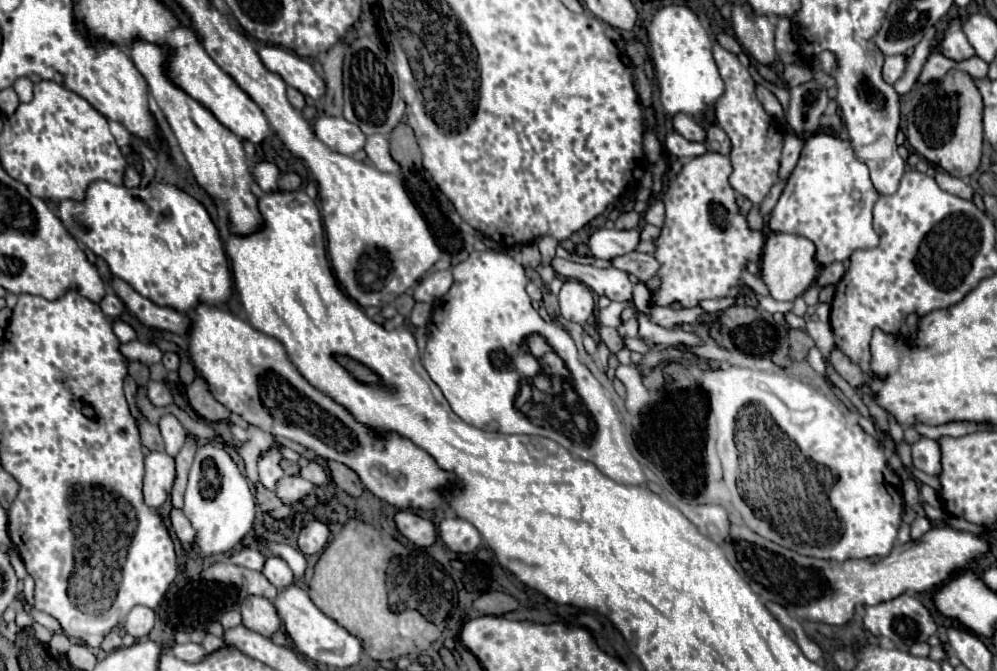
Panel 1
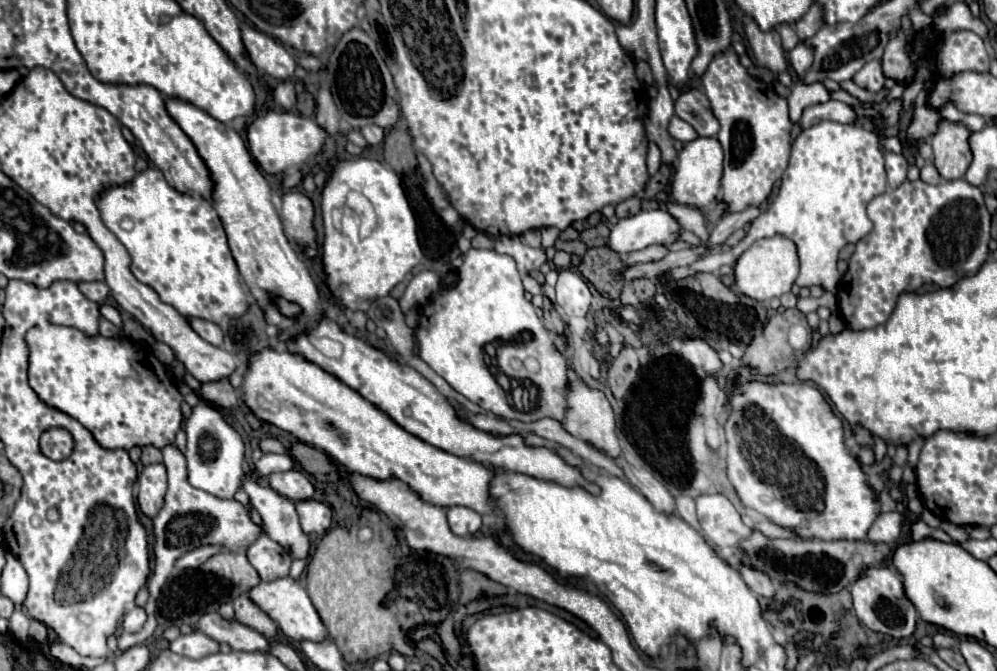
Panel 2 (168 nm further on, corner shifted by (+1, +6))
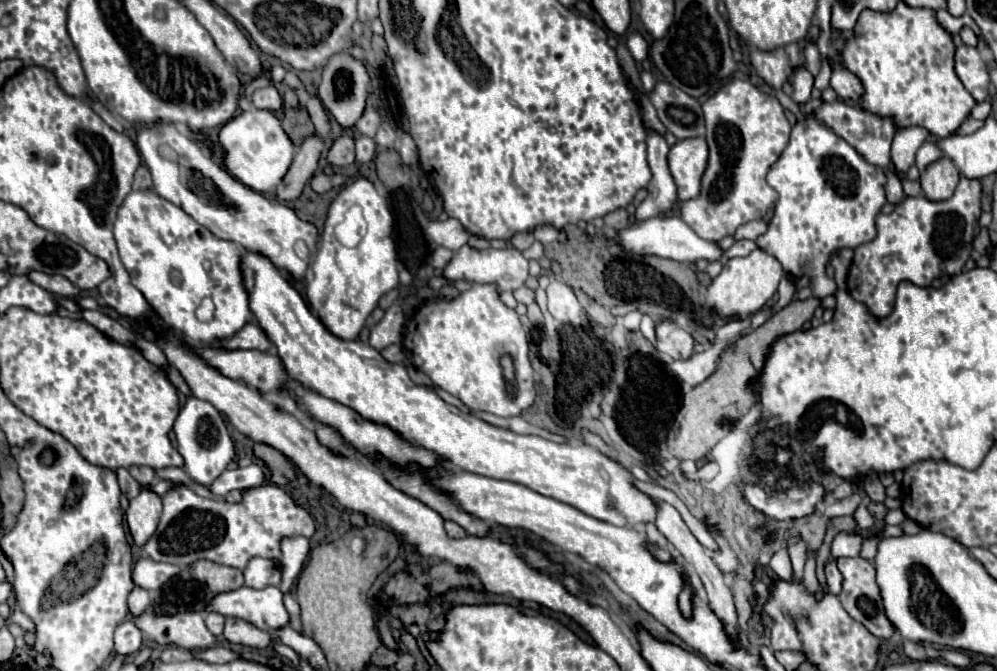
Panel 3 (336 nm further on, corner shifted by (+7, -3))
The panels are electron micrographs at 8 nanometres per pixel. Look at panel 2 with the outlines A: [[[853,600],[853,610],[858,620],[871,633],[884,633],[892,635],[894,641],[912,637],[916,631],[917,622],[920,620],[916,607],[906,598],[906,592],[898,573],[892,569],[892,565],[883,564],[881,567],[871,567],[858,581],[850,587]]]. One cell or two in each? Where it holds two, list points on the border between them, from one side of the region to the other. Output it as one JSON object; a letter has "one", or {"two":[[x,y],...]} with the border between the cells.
{"A":"one"}

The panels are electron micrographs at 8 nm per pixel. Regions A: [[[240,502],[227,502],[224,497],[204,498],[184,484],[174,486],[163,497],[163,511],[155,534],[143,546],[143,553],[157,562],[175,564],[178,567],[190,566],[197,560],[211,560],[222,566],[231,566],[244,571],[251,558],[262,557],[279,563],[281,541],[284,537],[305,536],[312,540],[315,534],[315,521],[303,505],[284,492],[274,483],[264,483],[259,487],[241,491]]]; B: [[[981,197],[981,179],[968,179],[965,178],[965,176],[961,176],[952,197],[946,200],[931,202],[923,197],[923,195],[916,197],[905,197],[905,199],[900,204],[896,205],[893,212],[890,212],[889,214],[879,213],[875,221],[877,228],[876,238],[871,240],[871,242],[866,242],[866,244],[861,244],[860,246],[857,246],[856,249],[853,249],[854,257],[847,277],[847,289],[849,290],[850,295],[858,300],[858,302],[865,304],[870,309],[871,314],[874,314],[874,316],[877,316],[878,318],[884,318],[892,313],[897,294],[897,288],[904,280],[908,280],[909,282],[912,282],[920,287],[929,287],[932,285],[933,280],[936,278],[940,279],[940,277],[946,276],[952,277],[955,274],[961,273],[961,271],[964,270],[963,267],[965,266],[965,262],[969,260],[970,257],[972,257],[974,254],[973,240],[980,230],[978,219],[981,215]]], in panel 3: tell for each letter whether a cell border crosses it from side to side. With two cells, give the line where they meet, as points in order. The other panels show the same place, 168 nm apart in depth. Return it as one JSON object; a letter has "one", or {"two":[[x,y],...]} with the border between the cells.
{"A":"one","B":"one"}

